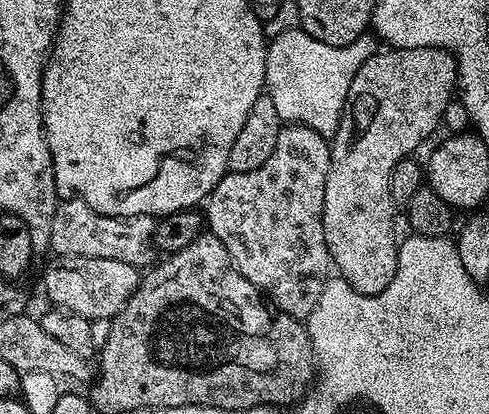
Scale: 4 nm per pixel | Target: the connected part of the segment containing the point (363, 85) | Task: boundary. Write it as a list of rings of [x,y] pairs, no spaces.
[[[387,47],[384,50],[384,53],[383,50],[375,52],[369,60],[361,63],[357,75],[353,75],[353,83],[349,87],[349,95],[343,108],[343,118],[339,120],[339,130],[336,131],[333,140],[330,142],[331,162],[329,163],[329,175],[325,179],[325,203],[323,204],[325,243],[327,244],[327,250],[331,252],[331,260],[337,273],[339,269],[338,276],[342,280],[348,281],[357,292],[373,295],[374,297],[381,291],[385,291],[385,287],[389,287],[389,283],[393,283],[393,275],[397,271],[397,259],[399,258],[397,236],[395,237],[395,213],[397,213],[397,206],[392,203],[391,196],[389,195],[389,175],[393,175],[393,167],[397,167],[397,163],[401,163],[405,157],[412,156],[416,152],[414,149],[435,128],[440,128],[443,112],[446,109],[446,105],[453,100],[453,90],[457,85],[455,57],[448,49],[434,49],[433,47],[392,49]]]

